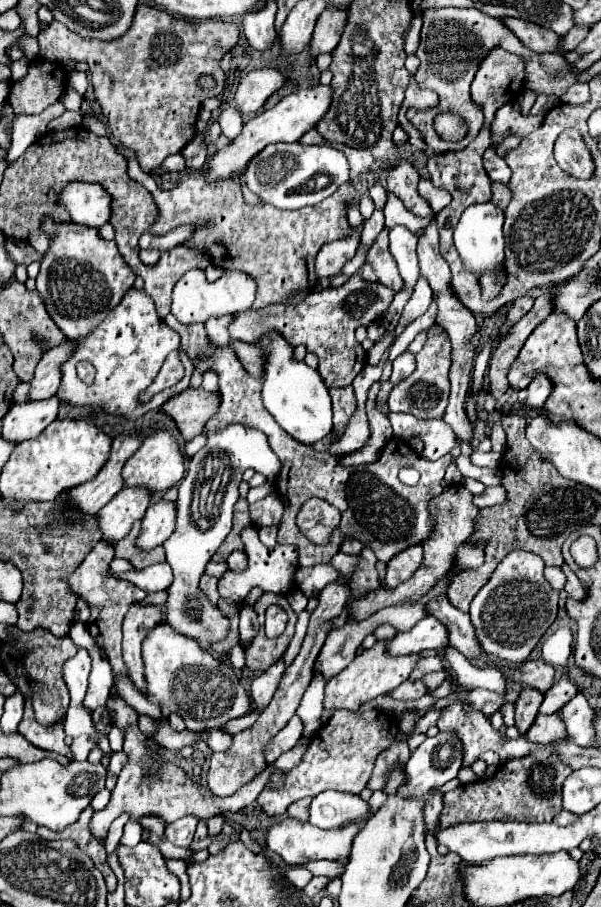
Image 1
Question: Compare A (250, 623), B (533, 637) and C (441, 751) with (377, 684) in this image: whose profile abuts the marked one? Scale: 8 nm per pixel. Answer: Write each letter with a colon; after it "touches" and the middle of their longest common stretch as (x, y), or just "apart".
A: apart
B: apart
C: apart

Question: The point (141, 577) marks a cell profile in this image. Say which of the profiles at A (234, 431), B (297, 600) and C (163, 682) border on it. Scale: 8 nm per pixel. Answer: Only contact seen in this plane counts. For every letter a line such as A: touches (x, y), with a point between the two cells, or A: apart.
A: touches (172, 573)
B: apart
C: apart

